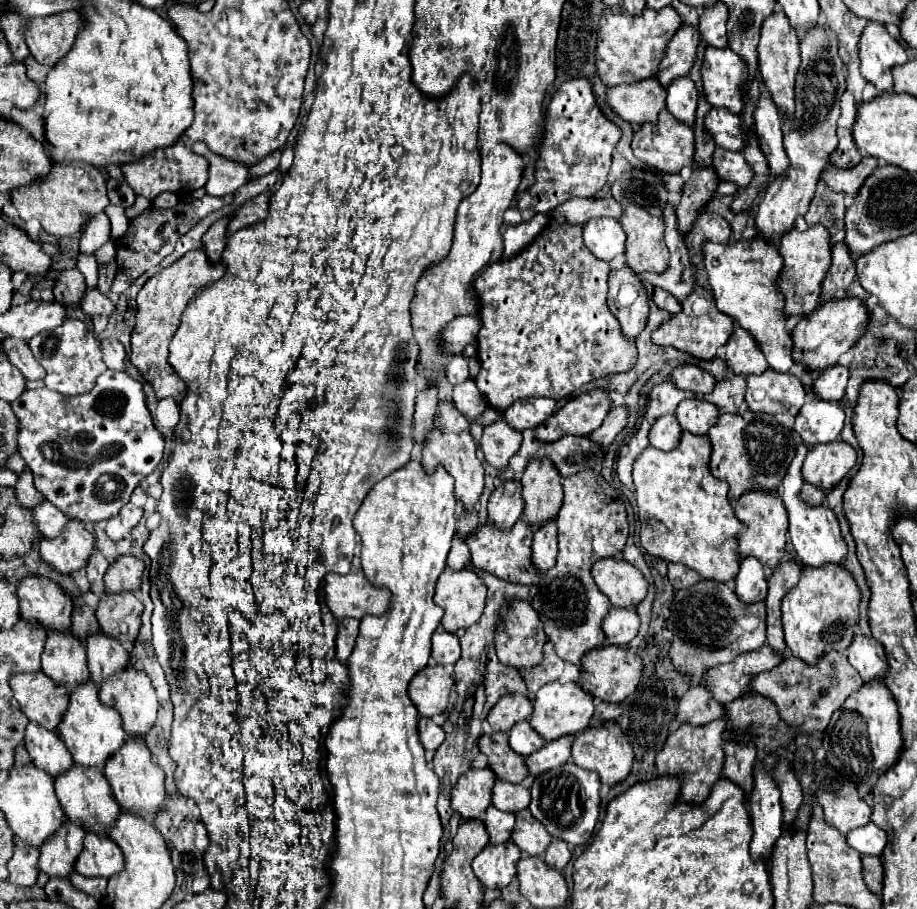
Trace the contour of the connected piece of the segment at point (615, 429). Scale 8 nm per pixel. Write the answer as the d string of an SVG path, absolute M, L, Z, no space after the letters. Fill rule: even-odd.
M616 406L616 408L610 410L610 414L604 418L602 426L590 434L590 438L596 440L596 444L600 444L602 448L610 446L612 440L626 428L628 416L630 416L630 410L628 410L626 406Z

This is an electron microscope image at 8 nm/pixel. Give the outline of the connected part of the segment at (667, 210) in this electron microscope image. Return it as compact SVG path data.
M666 202L664 210L664 224L666 224L666 246L670 250L670 264L668 264L668 274L662 276L648 276L648 274L638 274L644 282L650 282L654 286L664 288L678 300L684 300L688 294L692 294L694 284L696 284L696 266L690 262L690 252L684 242L684 236L678 232L678 220L676 220L676 206L672 202Z

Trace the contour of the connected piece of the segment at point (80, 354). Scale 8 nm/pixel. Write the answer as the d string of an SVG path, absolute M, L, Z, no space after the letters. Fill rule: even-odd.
M68 318L58 328L48 330L48 332L40 332L38 336L34 336L32 342L28 342L28 346L34 352L34 358L46 370L44 386L48 390L60 392L64 396L90 392L96 378L106 370L106 366L102 362L100 342L94 338L92 330L82 320L70 320Z

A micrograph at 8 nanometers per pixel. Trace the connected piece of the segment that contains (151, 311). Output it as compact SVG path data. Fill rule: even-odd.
M232 214L220 218L204 234L204 250L206 252L200 248L200 250L192 250L192 252L184 254L180 260L176 260L174 264L162 268L156 276L152 276L144 284L144 288L138 292L138 312L136 312L136 326L132 332L130 362L154 386L158 398L172 396L176 402L184 400L184 394L188 388L186 388L186 382L168 364L168 344L170 344L172 336L176 334L176 330L180 326L180 318L184 314L184 308L188 306L188 302L196 294L196 290L200 290L206 284L216 282L224 276L224 264L220 262L220 258L222 258L222 252L224 252L226 242L228 242L230 220L232 220ZM214 262L218 262L218 264L214 264Z

